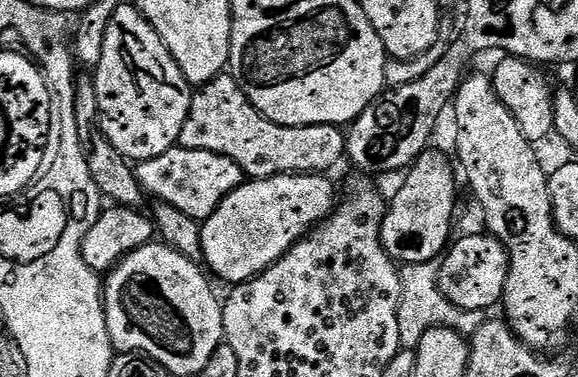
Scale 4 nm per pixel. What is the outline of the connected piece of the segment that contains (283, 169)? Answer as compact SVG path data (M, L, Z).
M224 74L202 85L192 95L191 109L185 118L185 126L179 135L179 144L184 148L216 152L241 166L244 177L252 180L267 180L271 176L290 176L292 174L327 174L330 168L345 156L345 132L333 124L310 124L309 126L281 126L262 116L252 106L249 98L235 81L235 77Z

